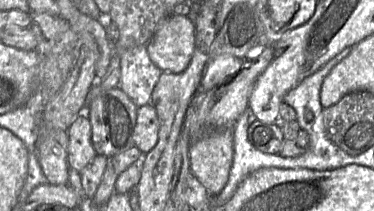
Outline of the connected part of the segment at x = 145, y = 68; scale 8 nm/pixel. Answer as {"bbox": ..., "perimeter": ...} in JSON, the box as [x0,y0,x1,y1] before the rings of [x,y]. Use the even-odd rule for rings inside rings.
{"bbox":[120,45,162,106],"perimeter":[[[138,45],[120,52],[121,88],[138,106],[151,103],[153,90],[162,70],[150,59],[147,45]]]}

